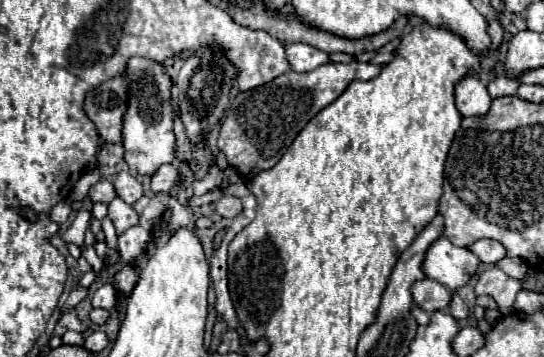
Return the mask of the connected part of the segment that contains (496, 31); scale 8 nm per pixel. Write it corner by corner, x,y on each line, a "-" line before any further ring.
489,21
489,35
491,35
491,39
493,39
493,51
497,51
499,49
499,45
501,45
501,39
503,39
503,27
499,25
499,21

